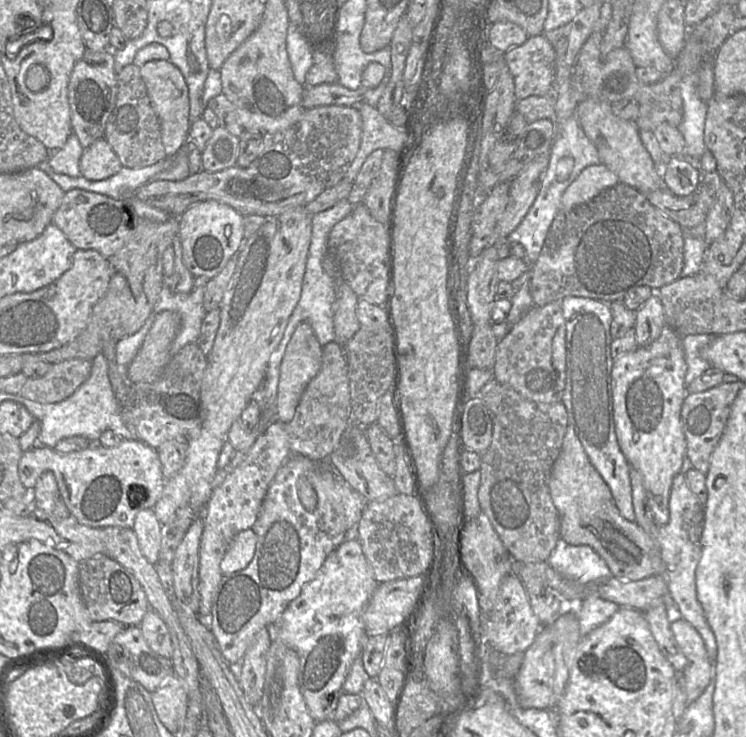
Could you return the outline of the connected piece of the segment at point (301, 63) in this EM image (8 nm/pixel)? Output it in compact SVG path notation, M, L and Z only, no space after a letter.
M289 24L287 29L286 49L294 78L300 84L305 84L306 74L313 63L313 54L293 24Z

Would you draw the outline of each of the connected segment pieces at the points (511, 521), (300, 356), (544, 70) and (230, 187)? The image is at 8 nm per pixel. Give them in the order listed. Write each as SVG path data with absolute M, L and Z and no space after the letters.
M493 376L480 390L480 396L485 402L492 420L492 440L488 449L481 453L480 485L478 499L482 512L488 517L493 528L499 535L503 545L510 552L512 558L520 563L541 563L547 562L552 551L555 549L560 536L560 519L550 494L550 475L552 467L560 453L565 433L568 426L568 413L562 402L540 403L527 400L521 397L516 391L500 383Z
M307 322L297 325L284 353L276 398L276 418L288 423L294 416L304 390L318 374L322 365L322 348L315 333Z
M534 35L520 46L504 53L514 79L515 99L544 95L552 89L555 75L555 49L543 35Z
M325 105L306 109L301 118L287 129L263 134L263 148L246 168L237 165L219 172L199 171L181 181L151 180L139 187L133 196L179 218L189 207L205 200L225 203L241 215L271 217L287 209L304 206L323 190L339 182L353 161L361 142L362 118L354 106Z

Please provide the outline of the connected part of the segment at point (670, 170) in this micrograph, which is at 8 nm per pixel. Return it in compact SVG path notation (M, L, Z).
M671 157L665 169L664 182L673 195L690 196L702 182L702 172L683 157Z

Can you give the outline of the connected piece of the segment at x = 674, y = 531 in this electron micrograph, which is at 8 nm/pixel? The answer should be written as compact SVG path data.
M679 472L674 476L670 490L669 520L666 524L658 526L657 541L664 565L672 614L676 612L678 616L695 628L704 642L709 658L713 662L717 653L716 640L697 599L695 584L695 571L701 553L703 524L704 506L690 490L685 474Z

